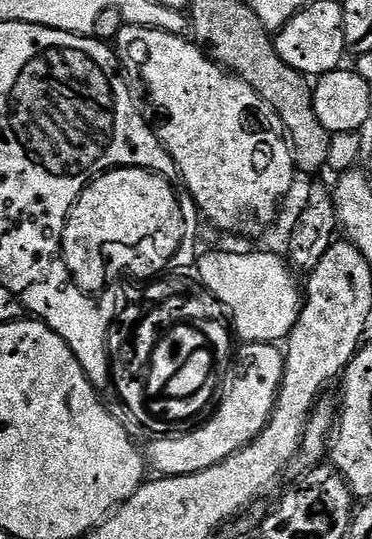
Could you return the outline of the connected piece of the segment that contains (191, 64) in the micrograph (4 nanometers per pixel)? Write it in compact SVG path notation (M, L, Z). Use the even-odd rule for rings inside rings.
M132 24L122 25L119 35L119 42L129 49L129 54L135 61L141 65L141 78L145 81L145 86L149 89L149 98L165 113L165 118L169 121L169 130L161 130L159 137L165 151L170 154L177 165L177 172L186 188L189 189L190 196L195 200L198 211L213 226L218 226L221 230L230 230L233 234L257 234L261 230L261 226L269 226L277 218L277 205L280 204L281 198L285 198L289 194L289 189L293 186L293 170L295 171L295 155L292 145L289 141L289 135L285 132L283 120L279 120L279 116L271 108L271 104L267 104L267 100L263 100L255 92L255 88L251 88L241 78L237 78L230 74L224 66L218 66L202 47L198 46L196 41L190 40L188 37L180 38L179 35L173 34L169 30L159 30L148 26L134 26Z

